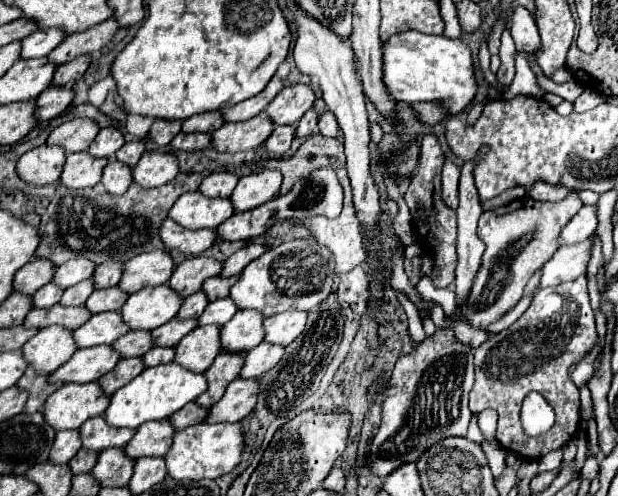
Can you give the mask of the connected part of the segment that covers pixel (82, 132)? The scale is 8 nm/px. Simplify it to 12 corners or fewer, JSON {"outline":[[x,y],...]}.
{"outline":[[74,118],[48,136],[50,146],[84,152],[100,126],[92,118]]}

